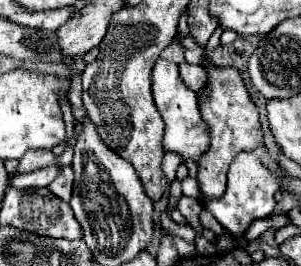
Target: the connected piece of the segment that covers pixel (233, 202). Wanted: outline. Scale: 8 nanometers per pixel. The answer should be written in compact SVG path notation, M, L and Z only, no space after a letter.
M241 152L228 168L226 194L222 200L206 200L206 210L210 210L228 232L232 232L236 238L242 238L252 220L266 218L274 210L274 194L278 190L278 178L252 152Z

